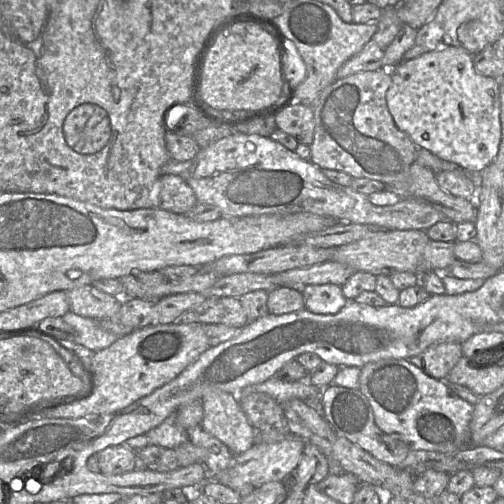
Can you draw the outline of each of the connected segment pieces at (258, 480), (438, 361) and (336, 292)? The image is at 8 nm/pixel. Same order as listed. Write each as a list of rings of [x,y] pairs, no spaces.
[[[293,435],[275,443],[256,442],[247,451],[234,455],[231,467],[255,488],[267,482],[283,482],[296,470],[305,443]]]
[[[456,341],[435,344],[408,360],[429,376],[446,380],[463,356],[462,346]]]
[[[335,284],[307,285],[301,292],[305,308],[315,314],[335,314],[348,302],[342,287]]]

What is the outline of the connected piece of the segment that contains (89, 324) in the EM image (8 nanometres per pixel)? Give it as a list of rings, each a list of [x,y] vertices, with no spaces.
[[[68,311],[63,320],[73,328],[73,341],[95,352],[113,344],[119,337],[105,331],[96,320]]]

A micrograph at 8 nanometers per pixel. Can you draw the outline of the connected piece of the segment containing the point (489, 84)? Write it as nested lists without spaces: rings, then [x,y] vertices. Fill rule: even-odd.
[[[455,46],[440,47],[410,60],[403,60],[391,69],[391,86],[386,93],[386,102],[396,126],[406,133],[418,149],[426,149],[439,158],[456,163],[470,175],[480,174],[496,158],[501,141],[500,80],[480,75],[474,68],[473,56],[465,49]]]

